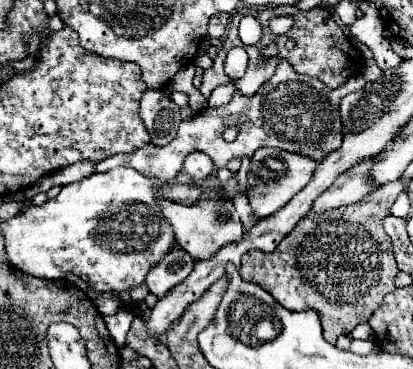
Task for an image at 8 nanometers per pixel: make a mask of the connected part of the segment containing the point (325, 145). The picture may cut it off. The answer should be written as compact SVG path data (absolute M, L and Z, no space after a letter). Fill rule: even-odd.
M280 61L276 73L270 81L266 81L254 97L242 97L240 91L232 95L227 105L222 107L208 107L190 121L182 121L178 127L178 137L170 141L166 147L154 147L144 145L142 149L134 153L122 153L118 157L108 157L106 161L100 161L96 165L96 173L106 173L114 167L132 167L138 173L146 177L156 177L162 181L172 181L182 171L182 163L188 153L202 151L206 153L216 169L226 167L226 163L234 157L252 157L256 149L260 147L276 147L286 149L292 153L302 153L308 157L314 157L316 161L322 161L326 153L338 149L342 143L342 123L338 117L338 101L344 97L344 93L352 93L364 87L364 77L352 77L346 81L346 85L338 89L326 89L320 81L312 77L302 77L290 69L288 61ZM240 123L240 133L236 141L226 143L222 139L222 131L228 125Z

